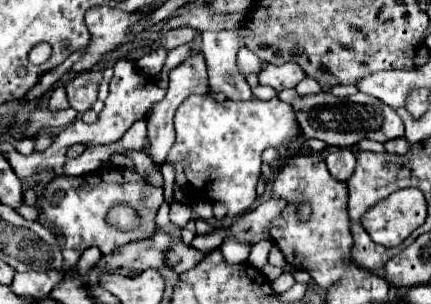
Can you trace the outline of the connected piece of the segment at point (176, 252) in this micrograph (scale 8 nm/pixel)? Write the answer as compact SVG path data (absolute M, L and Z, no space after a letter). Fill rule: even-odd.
M176 242L176 244L164 254L166 264L168 264L174 272L178 272L178 274L182 274L182 272L194 268L204 256L206 256L204 252L192 250L192 248L186 246L184 242Z

